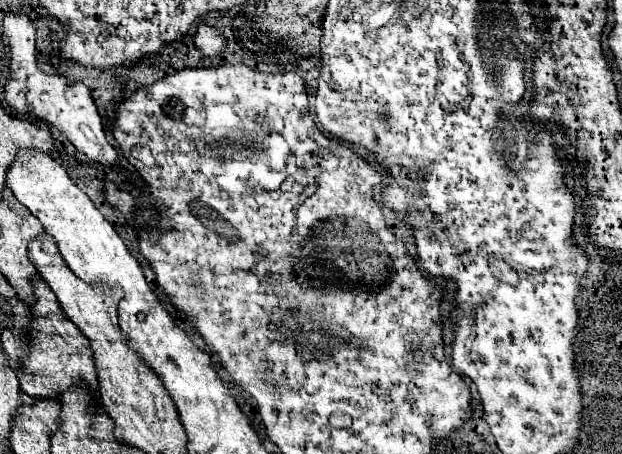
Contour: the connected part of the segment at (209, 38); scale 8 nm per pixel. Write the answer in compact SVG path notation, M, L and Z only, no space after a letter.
M200 23L198 31L196 31L196 37L194 37L194 43L208 57L218 55L226 47L224 37L214 27L210 27L208 23Z

